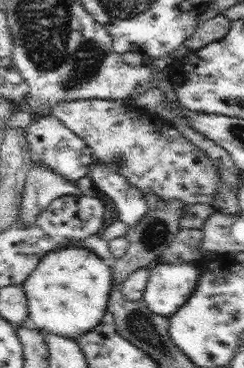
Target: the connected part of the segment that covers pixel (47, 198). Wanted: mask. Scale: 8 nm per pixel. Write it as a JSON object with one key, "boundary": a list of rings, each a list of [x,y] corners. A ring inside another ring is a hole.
{"boundary":[[[44,162],[32,163],[20,202],[19,220],[24,225],[31,224],[54,198],[82,194],[77,184],[53,171]]]}

